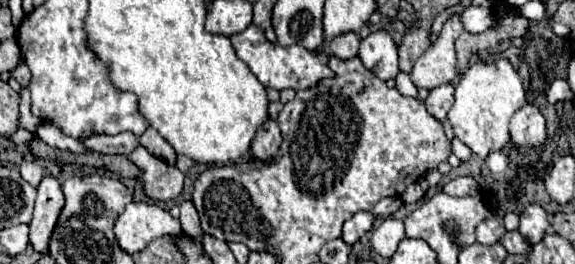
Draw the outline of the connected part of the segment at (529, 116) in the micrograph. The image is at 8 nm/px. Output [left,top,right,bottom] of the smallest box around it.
[509,104,547,148]

